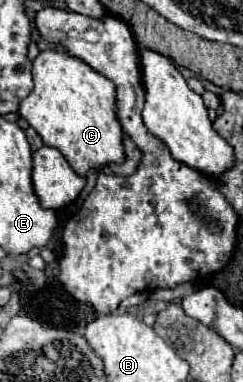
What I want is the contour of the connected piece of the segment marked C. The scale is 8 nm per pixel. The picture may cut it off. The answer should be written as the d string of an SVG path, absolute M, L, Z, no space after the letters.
M52 49L42 51L34 59L32 77L34 89L20 103L18 113L38 131L44 145L58 149L78 175L86 175L92 167L98 169L106 163L120 163L124 159L124 133L114 113L116 89L112 81L96 73L82 59Z

